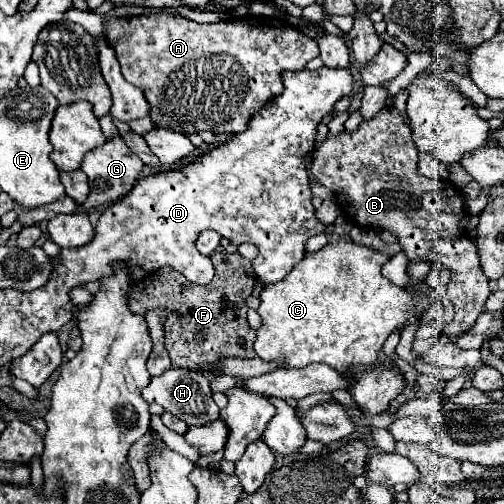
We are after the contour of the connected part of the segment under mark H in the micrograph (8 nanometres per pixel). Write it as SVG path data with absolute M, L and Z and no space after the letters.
M168 369L158 377L152 377L150 383L142 389L142 397L148 403L160 403L168 413L182 419L186 425L206 425L214 419L218 419L218 405L212 399L210 381L204 375L198 375L198 371L190 369Z

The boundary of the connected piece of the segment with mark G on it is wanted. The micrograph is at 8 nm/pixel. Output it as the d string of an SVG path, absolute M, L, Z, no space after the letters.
M120 135L106 141L98 151L90 151L90 155L86 155L86 159L82 161L82 171L88 175L88 183L92 187L92 197L86 199L84 209L88 211L88 209L100 207L100 205L114 203L122 195L130 193L142 173L142 167L144 167L144 163L128 149L128 145L124 143L124 139Z

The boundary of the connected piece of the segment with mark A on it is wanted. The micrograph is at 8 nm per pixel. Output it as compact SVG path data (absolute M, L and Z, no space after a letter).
M150 13L138 17L106 17L104 35L122 67L122 75L128 83L140 87L150 103L152 123L158 127L172 127L180 133L242 133L250 117L264 107L270 97L278 97L284 91L284 71L302 71L306 63L318 57L318 43L296 27L278 19L242 17L220 23L200 25L170 13Z

